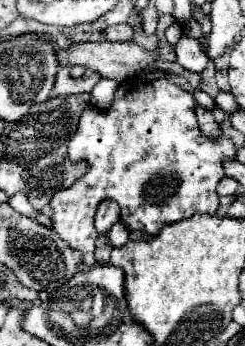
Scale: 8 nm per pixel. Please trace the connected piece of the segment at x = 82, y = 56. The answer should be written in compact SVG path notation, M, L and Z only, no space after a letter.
M159 38L159 44L153 52L137 46L135 42L87 42L87 44L73 44L71 48L67 50L61 50L57 48L57 58L59 58L59 64L61 66L83 66L83 68L93 68L97 72L101 72L103 78L111 78L115 82L123 82L125 78L133 76L137 70L143 70L143 68L149 68L155 64L155 60L165 60L165 62L177 62L177 56L175 56L175 50L173 46L165 40L165 38Z

